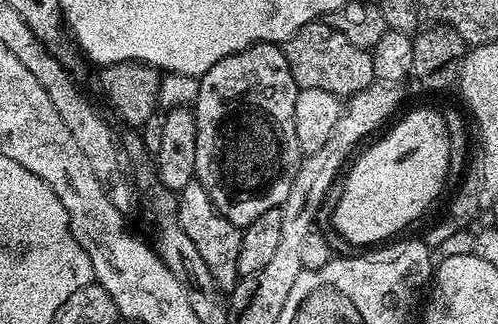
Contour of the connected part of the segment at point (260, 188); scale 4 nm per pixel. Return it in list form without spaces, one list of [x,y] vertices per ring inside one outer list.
[[[251,44],[249,48],[238,54],[230,54],[218,62],[214,62],[214,66],[210,66],[210,70],[206,70],[204,75],[199,77],[199,88],[194,101],[196,114],[196,149],[194,150],[196,174],[194,180],[195,183],[202,186],[202,190],[210,198],[210,202],[231,224],[247,226],[250,222],[254,222],[254,218],[258,218],[258,214],[266,214],[266,210],[283,204],[286,194],[290,194],[290,182],[294,182],[294,174],[302,159],[302,153],[298,146],[298,134],[294,134],[294,102],[297,91],[294,78],[290,74],[290,65],[286,63],[284,57],[284,49],[278,44]]]

